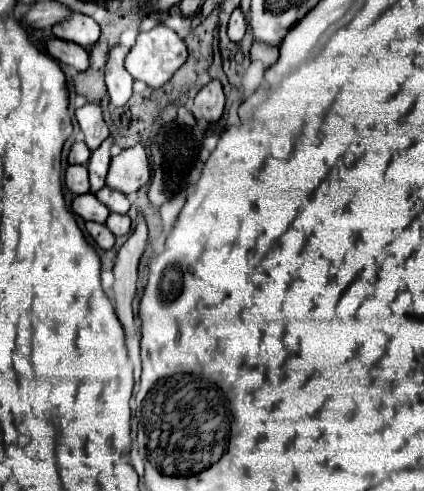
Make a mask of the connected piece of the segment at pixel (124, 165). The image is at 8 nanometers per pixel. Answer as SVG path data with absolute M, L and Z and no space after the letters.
M141 144L133 148L125 148L121 154L113 156L109 174L105 184L113 190L123 192L125 196L137 192L141 186L149 182L151 170L149 170L149 160L145 154L145 148Z

